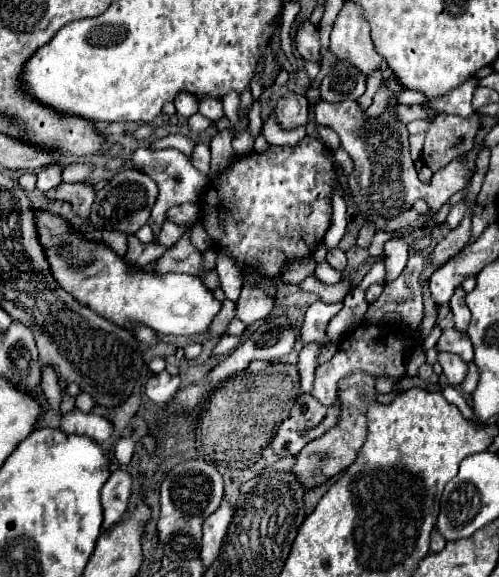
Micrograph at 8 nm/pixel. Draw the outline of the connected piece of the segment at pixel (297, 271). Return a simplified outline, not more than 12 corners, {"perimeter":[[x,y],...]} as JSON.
{"perimeter":[[314,258],[290,262],[282,274],[298,284],[314,272]]}

